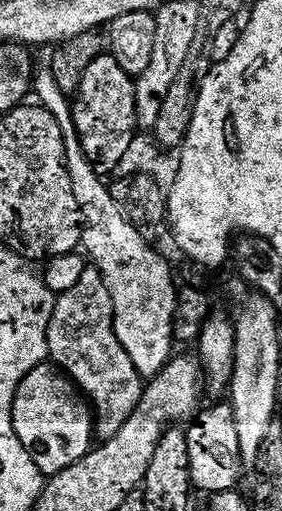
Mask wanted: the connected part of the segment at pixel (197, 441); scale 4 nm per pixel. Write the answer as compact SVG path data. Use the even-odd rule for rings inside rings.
M222 402L217 406L202 409L195 421L186 429L188 434L188 457L191 460L191 476L196 491L217 495L232 491L239 480L243 465L240 459L239 434L236 433L232 405Z

